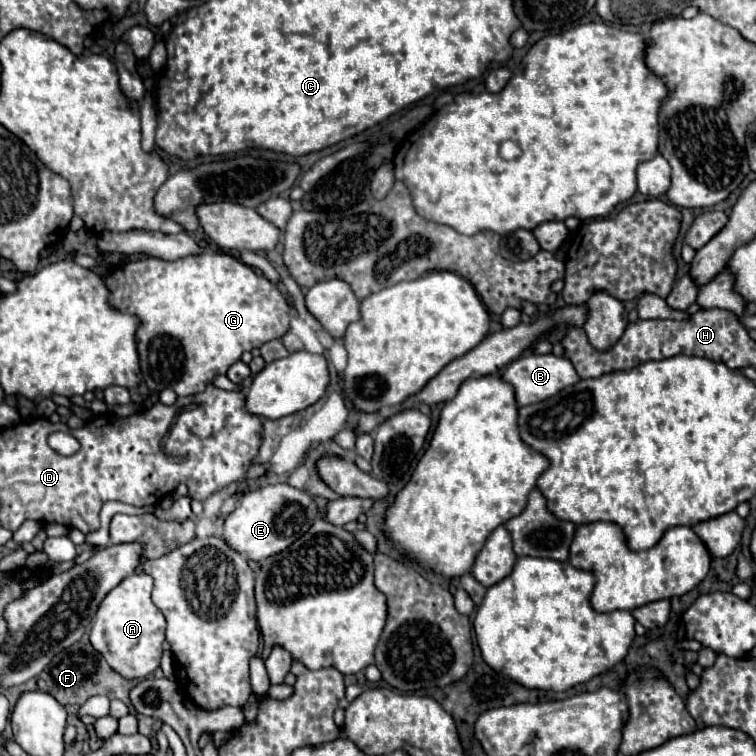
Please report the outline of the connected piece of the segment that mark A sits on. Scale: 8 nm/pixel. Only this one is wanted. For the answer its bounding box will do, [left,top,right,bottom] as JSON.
[89,572,165,678]

